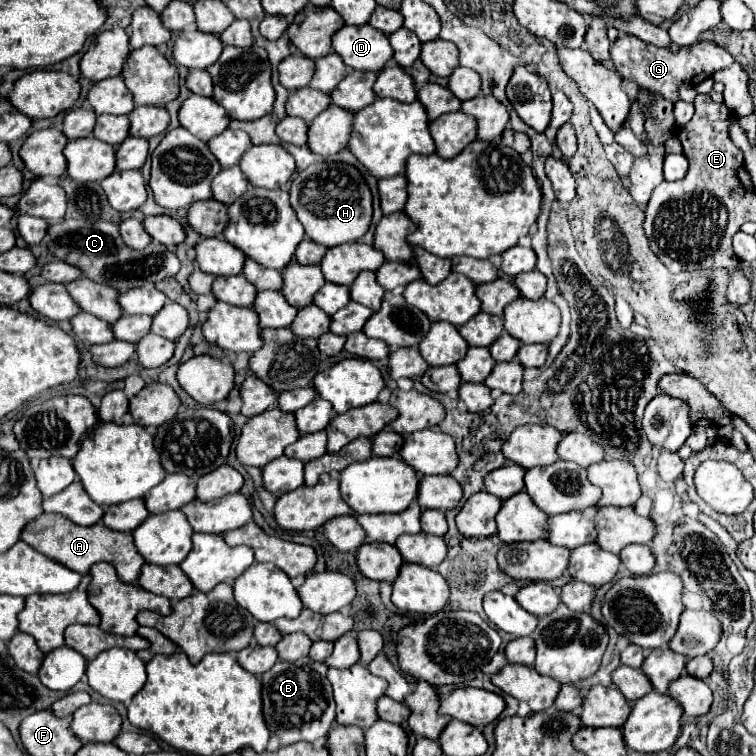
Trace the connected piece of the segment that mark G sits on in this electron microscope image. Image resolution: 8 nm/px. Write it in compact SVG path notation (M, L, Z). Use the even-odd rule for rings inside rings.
M620 36L610 46L610 54L612 54L614 68L622 78L636 82L640 88L658 92L668 100L678 98L678 88L684 82L692 80L692 86L698 86L702 80L710 78L714 72L718 72L734 62L732 56L714 42L696 42L692 46L680 48L680 52L674 54L670 48L658 48L636 36Z

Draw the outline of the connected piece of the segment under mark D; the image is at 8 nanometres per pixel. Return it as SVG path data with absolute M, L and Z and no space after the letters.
M370 24L342 26L332 36L334 52L354 70L380 72L388 60L392 60L392 48L388 36Z

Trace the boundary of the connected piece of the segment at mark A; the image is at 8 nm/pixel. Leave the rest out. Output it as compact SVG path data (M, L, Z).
M42 514L36 520L32 520L30 524L26 524L26 528L22 530L20 538L30 544L32 548L36 548L38 552L50 556L52 560L68 566L74 572L86 574L90 570L92 564L96 562L110 562L118 574L118 578L122 582L136 582L140 576L140 568L144 564L144 558L138 554L132 536L124 534L124 532L116 532L110 530L102 524L94 524L94 526L78 526L72 520L60 516L60 514Z

